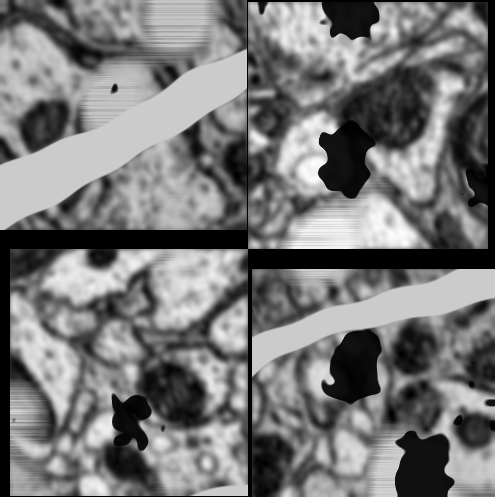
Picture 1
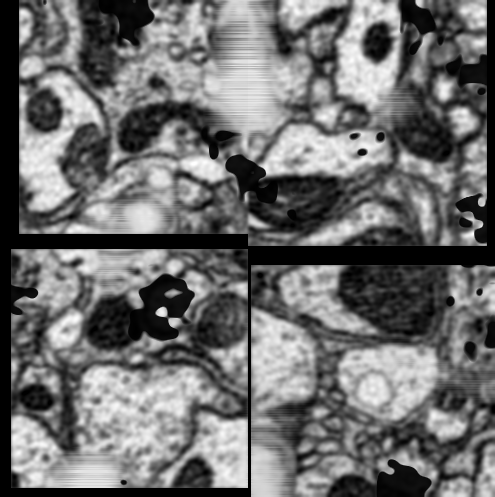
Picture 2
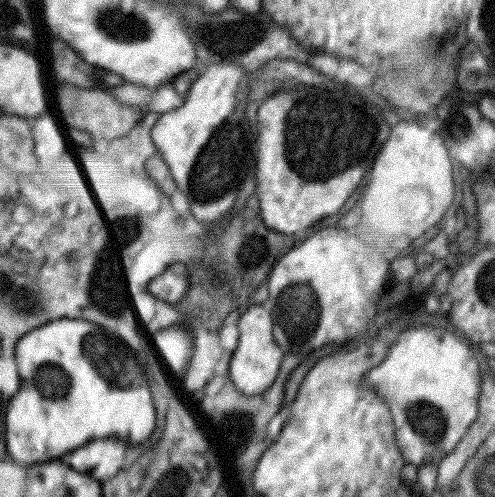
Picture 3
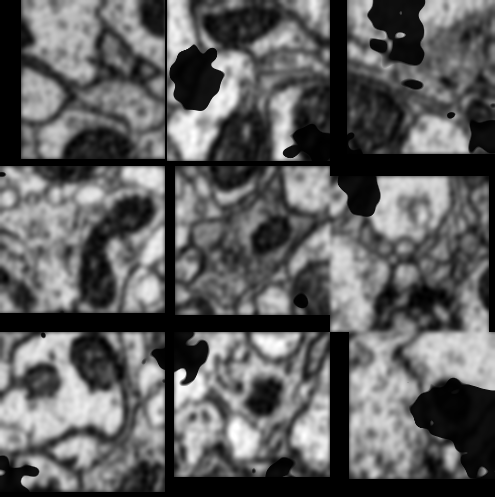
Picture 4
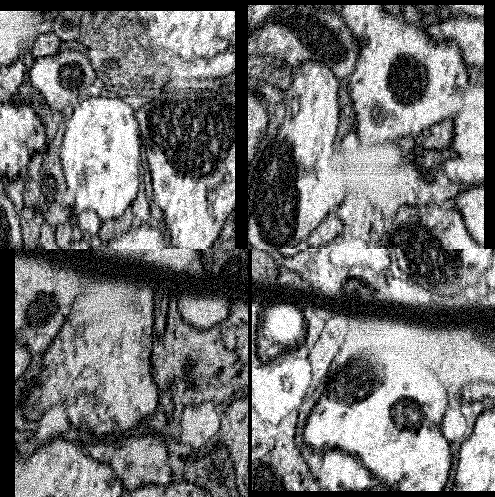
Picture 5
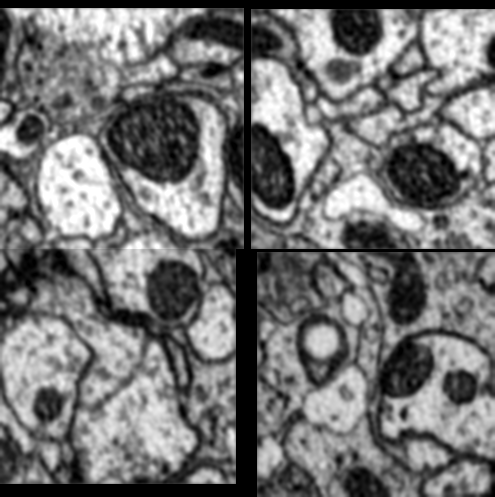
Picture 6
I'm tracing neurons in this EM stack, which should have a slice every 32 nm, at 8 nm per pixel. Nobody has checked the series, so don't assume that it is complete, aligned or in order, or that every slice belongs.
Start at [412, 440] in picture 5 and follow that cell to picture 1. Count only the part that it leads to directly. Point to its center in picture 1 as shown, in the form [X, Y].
[455, 432]

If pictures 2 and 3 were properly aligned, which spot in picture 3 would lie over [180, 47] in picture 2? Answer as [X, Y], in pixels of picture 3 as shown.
[56, 222]

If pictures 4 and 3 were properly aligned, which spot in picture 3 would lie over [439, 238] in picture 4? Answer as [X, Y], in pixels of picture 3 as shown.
[437, 232]

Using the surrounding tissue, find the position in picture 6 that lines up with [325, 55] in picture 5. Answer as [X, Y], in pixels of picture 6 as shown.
[265, 52]

